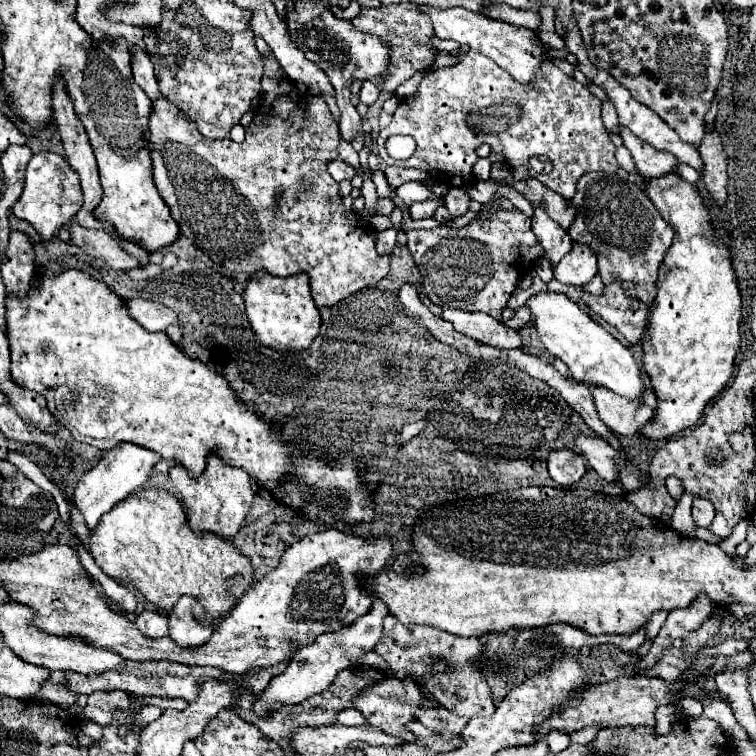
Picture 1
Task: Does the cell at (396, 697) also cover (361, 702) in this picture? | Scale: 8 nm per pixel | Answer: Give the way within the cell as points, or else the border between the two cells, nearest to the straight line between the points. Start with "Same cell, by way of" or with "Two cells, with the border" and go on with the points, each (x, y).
Same cell, by way of (394, 699)

